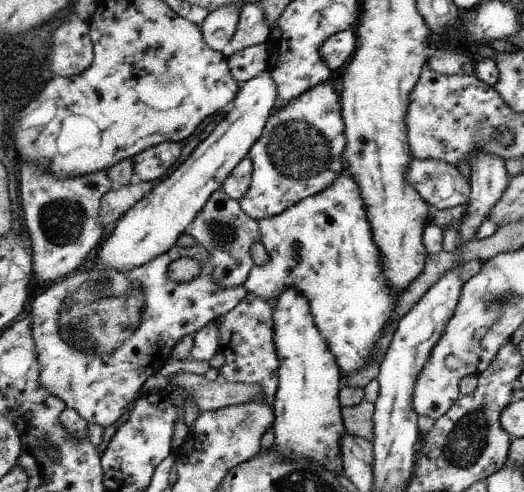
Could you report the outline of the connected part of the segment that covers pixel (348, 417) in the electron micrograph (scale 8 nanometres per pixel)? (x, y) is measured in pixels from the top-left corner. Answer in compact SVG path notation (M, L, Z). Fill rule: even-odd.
M363 400L357 406L342 408L343 426L350 435L372 442L374 438L374 404Z

